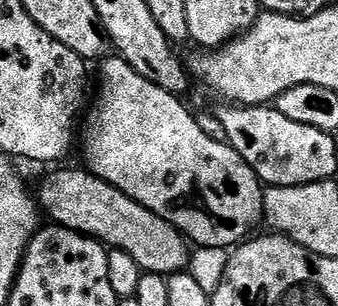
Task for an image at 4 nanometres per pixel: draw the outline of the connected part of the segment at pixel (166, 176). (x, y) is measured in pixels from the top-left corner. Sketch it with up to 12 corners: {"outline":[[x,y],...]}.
{"outline":[[100,60],[89,174],[180,231],[236,248],[257,174],[178,96]]}

